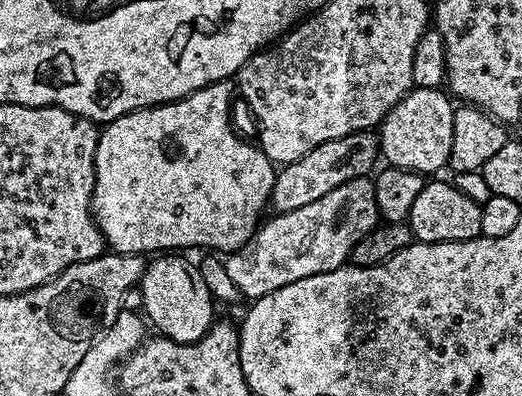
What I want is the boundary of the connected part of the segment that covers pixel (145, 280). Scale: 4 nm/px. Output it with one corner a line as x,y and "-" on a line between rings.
177,253
158,254
154,258
157,260
154,263
152,260
142,273
139,292
148,322
152,326
154,323
164,338
173,339
177,343
194,343
202,339
215,322
215,300
203,281
200,266
196,262
188,263
179,256

